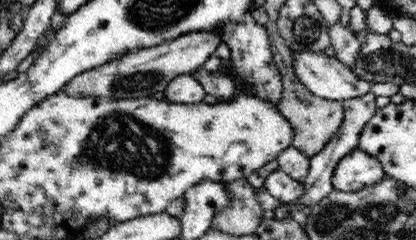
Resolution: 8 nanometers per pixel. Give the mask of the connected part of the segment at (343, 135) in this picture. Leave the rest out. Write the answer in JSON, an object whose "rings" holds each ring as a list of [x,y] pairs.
{"rings":[[[370,92],[364,96],[343,100],[341,102],[345,108],[344,120],[342,121],[340,130],[338,130],[336,136],[326,144],[326,147],[320,151],[319,154],[316,154],[316,156],[310,159],[307,180],[304,182],[306,194],[302,196],[302,200],[296,203],[282,203],[282,206],[275,210],[274,218],[284,220],[284,216],[290,216],[290,213],[295,209],[301,210],[305,206],[312,207],[315,203],[324,199],[324,196],[327,196],[330,192],[335,190],[332,182],[334,170],[336,170],[338,162],[340,162],[344,156],[347,156],[352,150],[358,149],[360,133],[362,133],[362,130],[365,128],[365,124],[375,115],[375,112],[378,109],[375,103],[376,97],[377,96],[374,93]]]}

